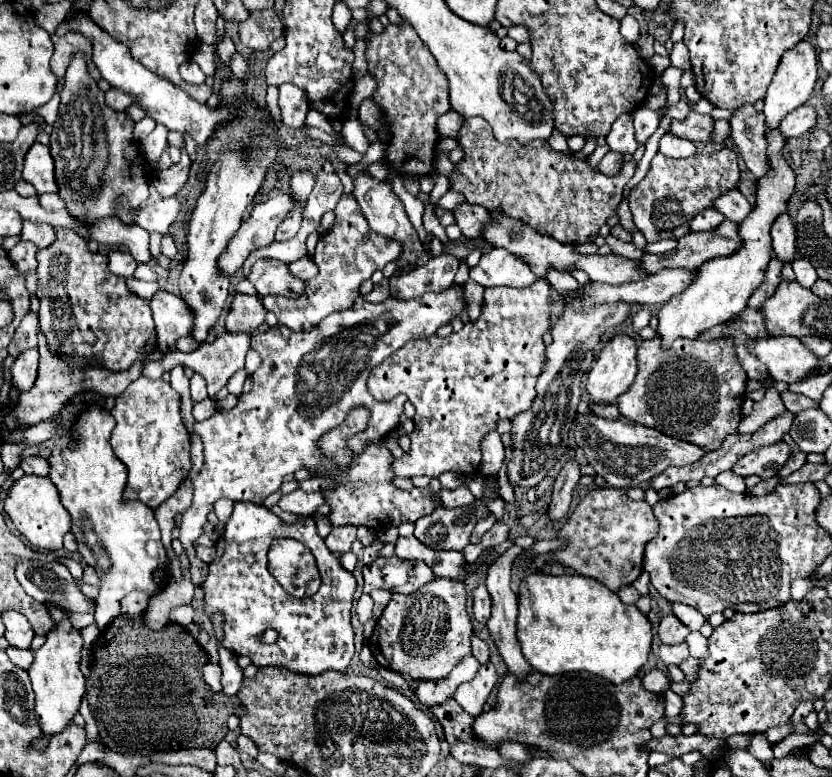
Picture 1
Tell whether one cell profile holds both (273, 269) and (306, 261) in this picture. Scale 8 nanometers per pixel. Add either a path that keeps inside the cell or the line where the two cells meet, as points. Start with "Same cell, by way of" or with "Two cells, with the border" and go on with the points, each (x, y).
Two cells, with the border (290, 263), (289, 270), (295, 276), (297, 276), (297, 278), (301, 278), (301, 280), (304, 280), (306, 283)

